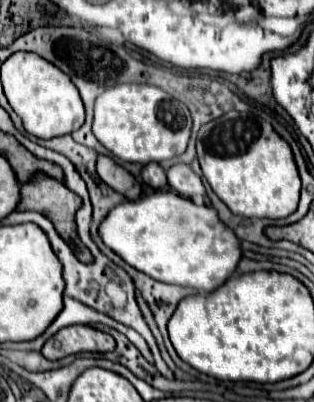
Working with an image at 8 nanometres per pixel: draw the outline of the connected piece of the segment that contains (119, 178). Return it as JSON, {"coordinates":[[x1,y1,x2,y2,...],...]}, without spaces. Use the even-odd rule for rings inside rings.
{"coordinates":[[99,156,97,160,99,178,109,184,115,192,123,194,127,200,137,200,141,194,141,182,133,178,125,168,115,164,109,156]]}

